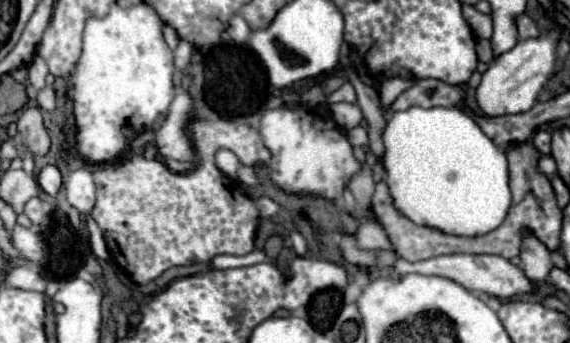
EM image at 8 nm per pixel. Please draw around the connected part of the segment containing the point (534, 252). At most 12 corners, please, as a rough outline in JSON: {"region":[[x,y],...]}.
{"region":[[535,239],[521,247],[523,273],[541,283],[553,269],[551,253]]}

